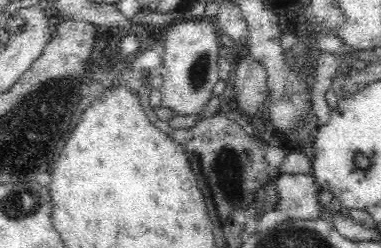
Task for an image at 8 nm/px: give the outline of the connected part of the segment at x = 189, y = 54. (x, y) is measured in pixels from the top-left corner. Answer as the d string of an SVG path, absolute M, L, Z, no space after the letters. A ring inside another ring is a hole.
M203 16L199 21L180 18L173 26L162 30L162 106L173 110L173 114L177 116L198 116L210 98L216 94L214 88L219 80L217 65L220 58L220 47L217 43L217 35L220 33L218 26L213 19Z

